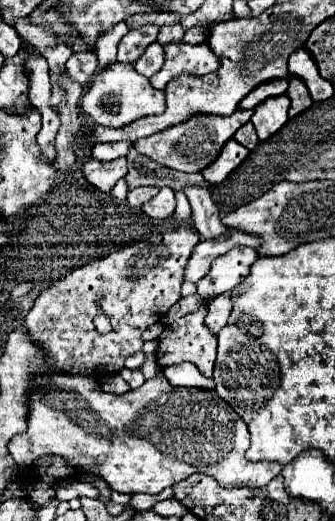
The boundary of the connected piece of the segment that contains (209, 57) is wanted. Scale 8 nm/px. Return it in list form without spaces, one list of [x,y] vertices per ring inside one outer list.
[[[174,41],[164,45],[164,53],[166,57],[162,69],[150,79],[150,83],[162,91],[172,79],[180,77],[182,73],[192,77],[202,77],[220,67],[218,57],[212,53],[206,41],[198,45],[186,45],[182,41]]]

